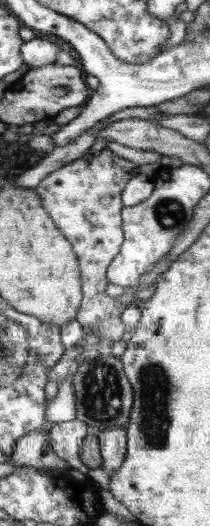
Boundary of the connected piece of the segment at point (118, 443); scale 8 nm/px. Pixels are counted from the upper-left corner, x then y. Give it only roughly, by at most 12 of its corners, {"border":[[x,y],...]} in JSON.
{"border":[[127,425],[97,433],[102,468],[112,474],[124,462]]}

